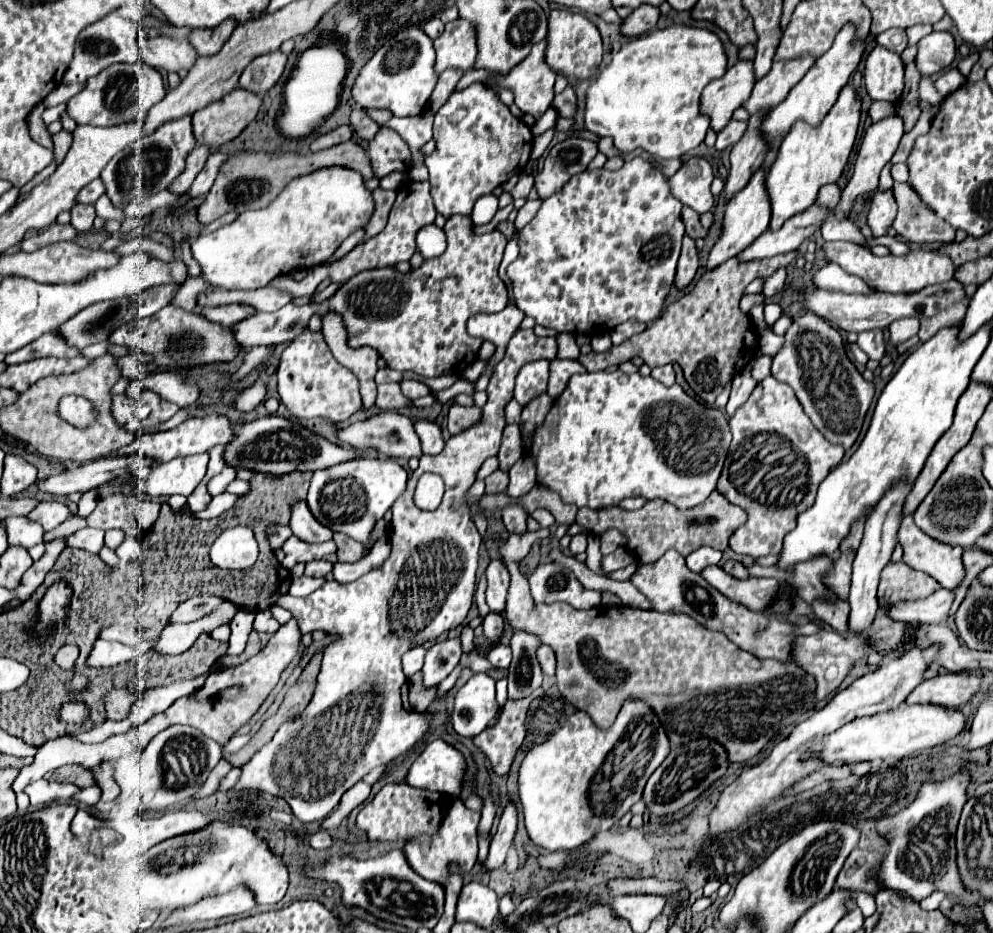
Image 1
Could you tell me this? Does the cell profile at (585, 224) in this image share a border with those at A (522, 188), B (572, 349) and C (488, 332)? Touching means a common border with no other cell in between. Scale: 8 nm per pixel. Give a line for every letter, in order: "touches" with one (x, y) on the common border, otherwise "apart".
A: apart
B: touches (567, 332)
C: touches (520, 309)

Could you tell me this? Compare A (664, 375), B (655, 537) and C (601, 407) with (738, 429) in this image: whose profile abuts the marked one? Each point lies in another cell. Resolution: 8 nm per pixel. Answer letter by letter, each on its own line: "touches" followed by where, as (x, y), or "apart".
A: apart
B: touches (738, 506)
C: touches (731, 439)

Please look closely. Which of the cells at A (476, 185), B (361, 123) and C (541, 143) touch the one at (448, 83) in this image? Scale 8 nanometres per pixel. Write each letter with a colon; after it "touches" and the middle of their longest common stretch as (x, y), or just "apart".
A: touches (445, 102)
B: apart
C: apart

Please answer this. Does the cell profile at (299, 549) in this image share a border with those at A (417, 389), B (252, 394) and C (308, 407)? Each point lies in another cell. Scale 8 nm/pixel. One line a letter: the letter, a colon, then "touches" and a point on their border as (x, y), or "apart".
A: apart
B: apart
C: apart

